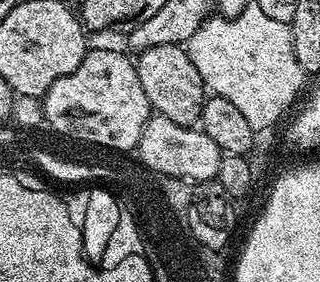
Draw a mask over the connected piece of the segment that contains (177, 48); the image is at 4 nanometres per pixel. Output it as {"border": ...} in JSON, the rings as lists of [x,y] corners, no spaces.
{"border":[[[178,43],[154,45],[139,52],[134,62],[138,81],[142,81],[142,89],[146,92],[148,104],[152,106],[153,112],[162,117],[170,117],[170,121],[183,127],[196,127],[204,108],[206,88],[194,61],[190,61],[187,50]]]}

